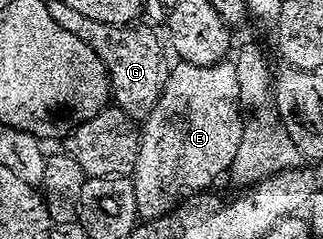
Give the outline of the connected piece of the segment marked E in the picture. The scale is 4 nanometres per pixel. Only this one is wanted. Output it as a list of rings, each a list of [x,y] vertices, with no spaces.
[[[230,60],[218,65],[179,61],[170,66],[157,107],[149,111],[139,130],[133,180],[140,218],[165,215],[187,198],[210,190],[211,181],[230,170],[243,134],[239,109],[237,71]]]

